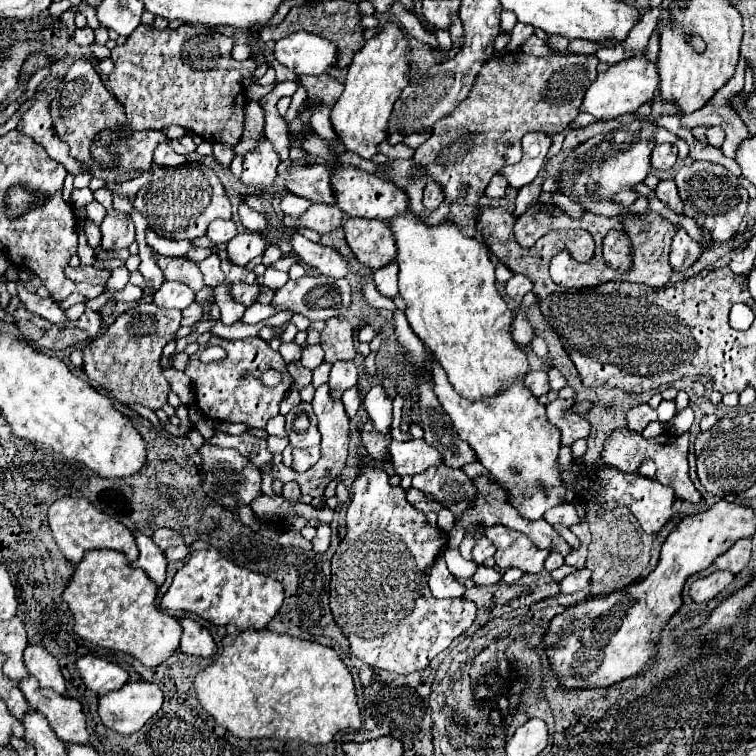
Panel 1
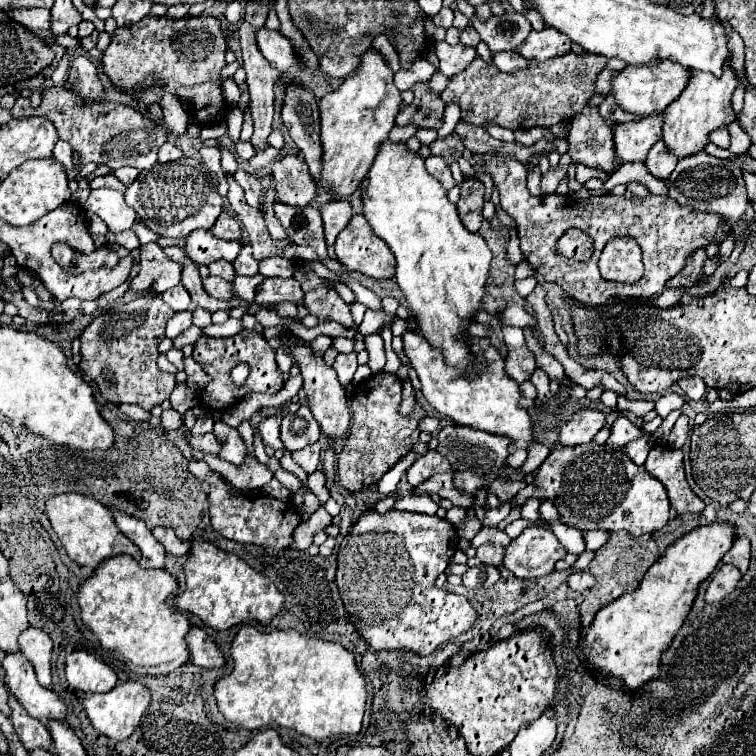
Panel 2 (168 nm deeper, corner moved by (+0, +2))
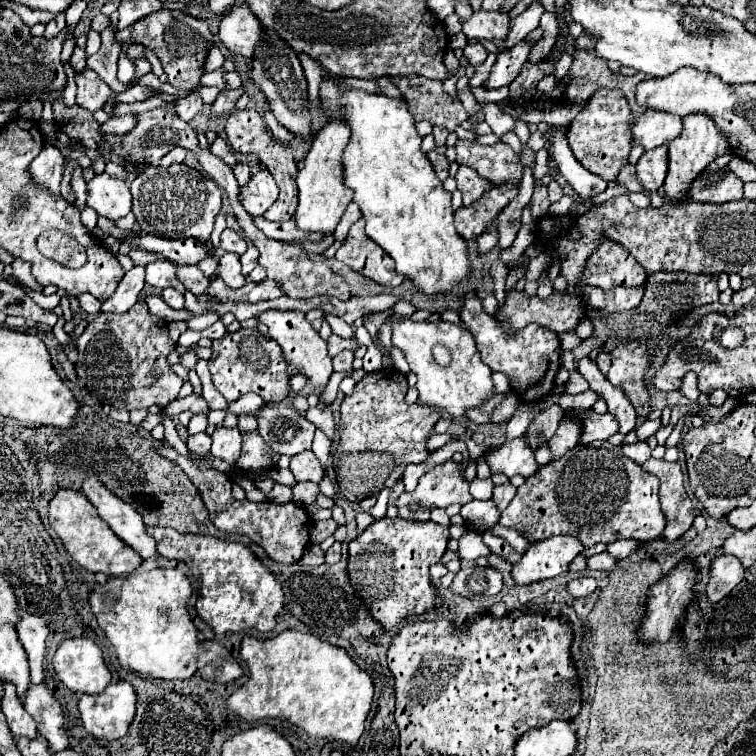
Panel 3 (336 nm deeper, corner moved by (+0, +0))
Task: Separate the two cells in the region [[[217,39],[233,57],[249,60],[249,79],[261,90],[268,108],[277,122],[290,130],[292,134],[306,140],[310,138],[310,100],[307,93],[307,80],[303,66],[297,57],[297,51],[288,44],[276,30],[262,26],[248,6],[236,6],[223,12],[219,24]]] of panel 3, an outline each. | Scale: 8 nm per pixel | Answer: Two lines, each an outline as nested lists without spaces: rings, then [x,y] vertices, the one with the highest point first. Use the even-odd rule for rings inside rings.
[[[236,6],[223,12],[217,39],[233,57],[251,60],[254,46],[262,37],[262,24],[248,6]]]
[[[262,26],[262,37],[254,46],[253,57],[249,60],[249,79],[261,90],[268,108],[277,122],[290,130],[292,134],[306,140],[310,138],[310,100],[307,93],[307,80],[303,74],[303,66],[297,57],[297,51],[288,44],[276,30]]]

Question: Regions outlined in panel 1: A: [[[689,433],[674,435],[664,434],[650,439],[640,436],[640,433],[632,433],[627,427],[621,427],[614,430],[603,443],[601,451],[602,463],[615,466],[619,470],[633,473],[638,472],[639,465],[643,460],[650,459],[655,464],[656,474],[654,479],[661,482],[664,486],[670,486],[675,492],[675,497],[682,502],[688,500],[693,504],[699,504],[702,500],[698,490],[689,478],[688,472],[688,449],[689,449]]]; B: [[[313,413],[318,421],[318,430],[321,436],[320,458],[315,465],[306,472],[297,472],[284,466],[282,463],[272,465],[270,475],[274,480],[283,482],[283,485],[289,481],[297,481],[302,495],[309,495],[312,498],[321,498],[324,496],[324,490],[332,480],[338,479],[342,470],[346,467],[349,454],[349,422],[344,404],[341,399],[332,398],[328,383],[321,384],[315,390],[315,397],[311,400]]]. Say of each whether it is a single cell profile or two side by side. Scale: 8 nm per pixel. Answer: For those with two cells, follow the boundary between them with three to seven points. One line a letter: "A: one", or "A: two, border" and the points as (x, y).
A: one
B: one

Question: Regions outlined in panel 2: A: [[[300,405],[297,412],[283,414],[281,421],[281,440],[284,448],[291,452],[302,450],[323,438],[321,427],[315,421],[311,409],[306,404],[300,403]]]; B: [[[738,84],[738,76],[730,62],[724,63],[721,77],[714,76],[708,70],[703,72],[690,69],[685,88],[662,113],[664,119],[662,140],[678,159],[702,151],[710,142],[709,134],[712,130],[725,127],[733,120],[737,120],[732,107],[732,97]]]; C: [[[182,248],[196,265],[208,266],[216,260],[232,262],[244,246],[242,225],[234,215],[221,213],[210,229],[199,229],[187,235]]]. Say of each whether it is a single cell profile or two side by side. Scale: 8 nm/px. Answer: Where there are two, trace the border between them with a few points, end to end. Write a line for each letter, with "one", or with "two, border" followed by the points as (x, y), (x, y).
A: one
B: one
C: two, border (210, 229), (216, 237), (242, 241)

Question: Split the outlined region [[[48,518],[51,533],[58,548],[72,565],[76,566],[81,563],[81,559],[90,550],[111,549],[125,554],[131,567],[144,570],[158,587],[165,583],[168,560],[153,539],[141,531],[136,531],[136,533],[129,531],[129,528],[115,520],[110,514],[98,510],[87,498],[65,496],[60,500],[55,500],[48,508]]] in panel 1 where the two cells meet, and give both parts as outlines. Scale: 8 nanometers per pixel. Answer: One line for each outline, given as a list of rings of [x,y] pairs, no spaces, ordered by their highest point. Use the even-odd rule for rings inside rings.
[[[65,496],[60,500],[55,500],[48,508],[48,518],[51,533],[58,548],[74,566],[81,563],[81,559],[90,550],[111,549],[122,552],[130,563],[139,556],[134,533],[110,514],[98,510],[85,497]]]
[[[136,531],[134,538],[139,556],[131,562],[131,567],[141,568],[158,587],[161,587],[166,580],[166,566],[168,565],[165,554],[156,546],[151,537],[141,531]]]

